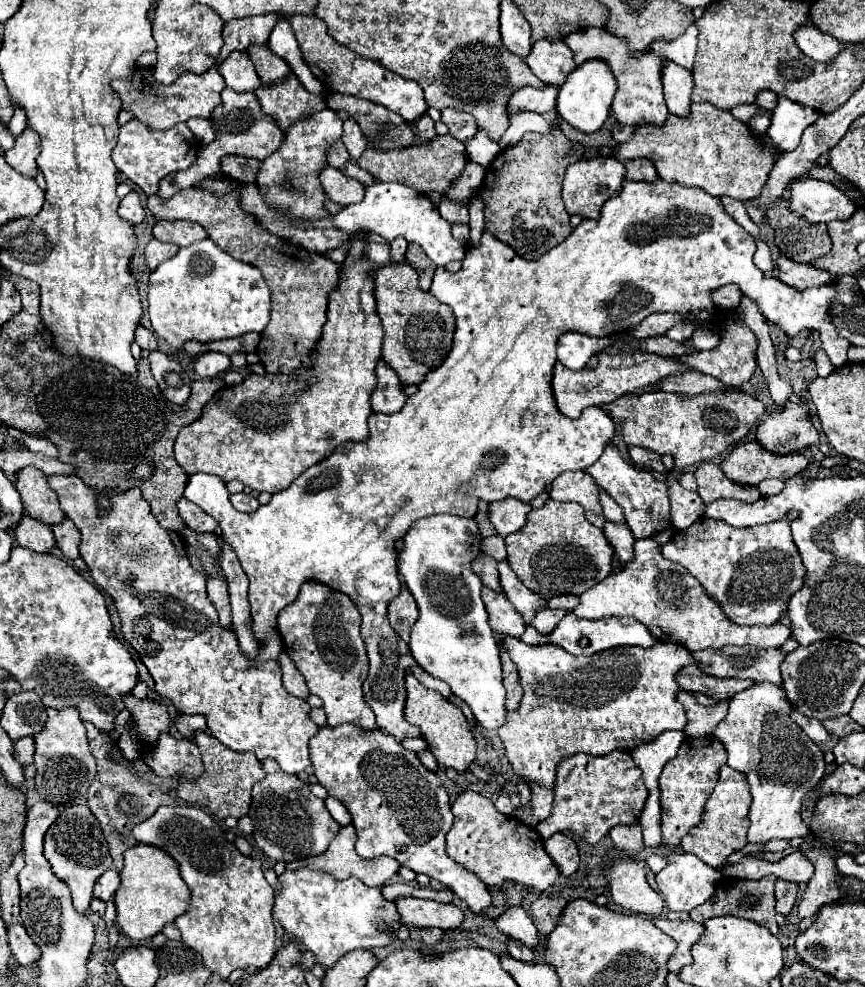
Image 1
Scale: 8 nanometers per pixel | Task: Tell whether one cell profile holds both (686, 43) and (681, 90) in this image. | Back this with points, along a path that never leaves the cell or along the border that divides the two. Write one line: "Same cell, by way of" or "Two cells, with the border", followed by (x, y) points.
Two cells, with the border (670, 113), (664, 99), (661, 78), (664, 59), (671, 59), (673, 62), (692, 71)

